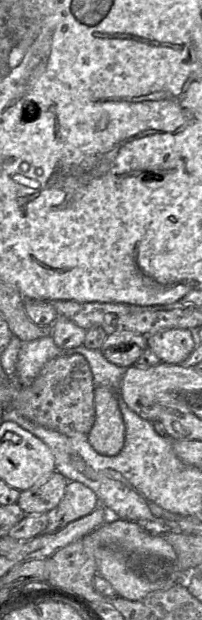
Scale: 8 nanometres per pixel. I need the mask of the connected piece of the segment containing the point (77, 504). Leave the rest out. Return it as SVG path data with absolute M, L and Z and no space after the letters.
M68 481L65 494L52 512L51 523L44 532L55 531L90 514L99 504L100 500L91 488L78 481Z

